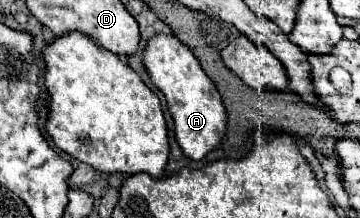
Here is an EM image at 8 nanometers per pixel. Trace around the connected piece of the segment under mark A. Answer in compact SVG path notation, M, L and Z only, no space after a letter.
M159 34L157 38L149 40L149 46L143 54L143 62L153 84L167 98L169 112L173 114L175 120L175 136L181 150L191 160L203 160L209 152L217 150L227 132L227 108L223 106L215 82L211 82L195 54L175 36Z

